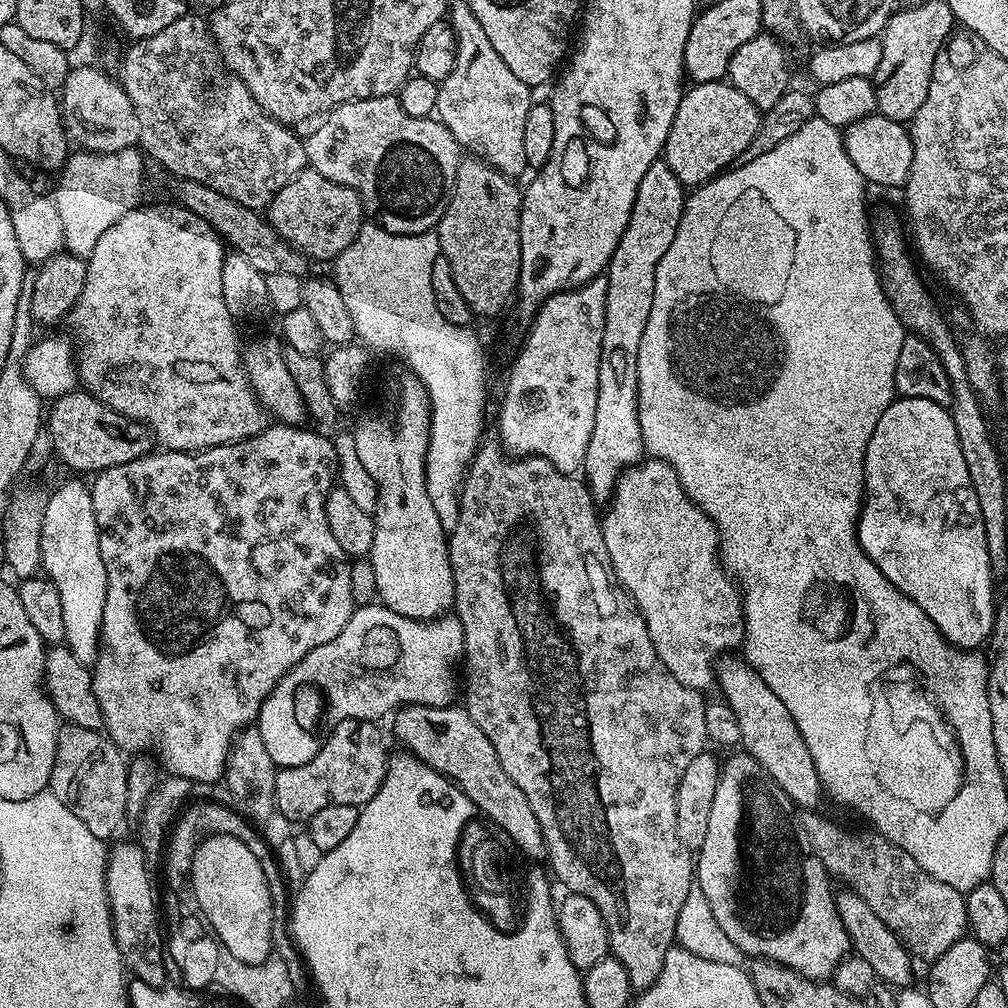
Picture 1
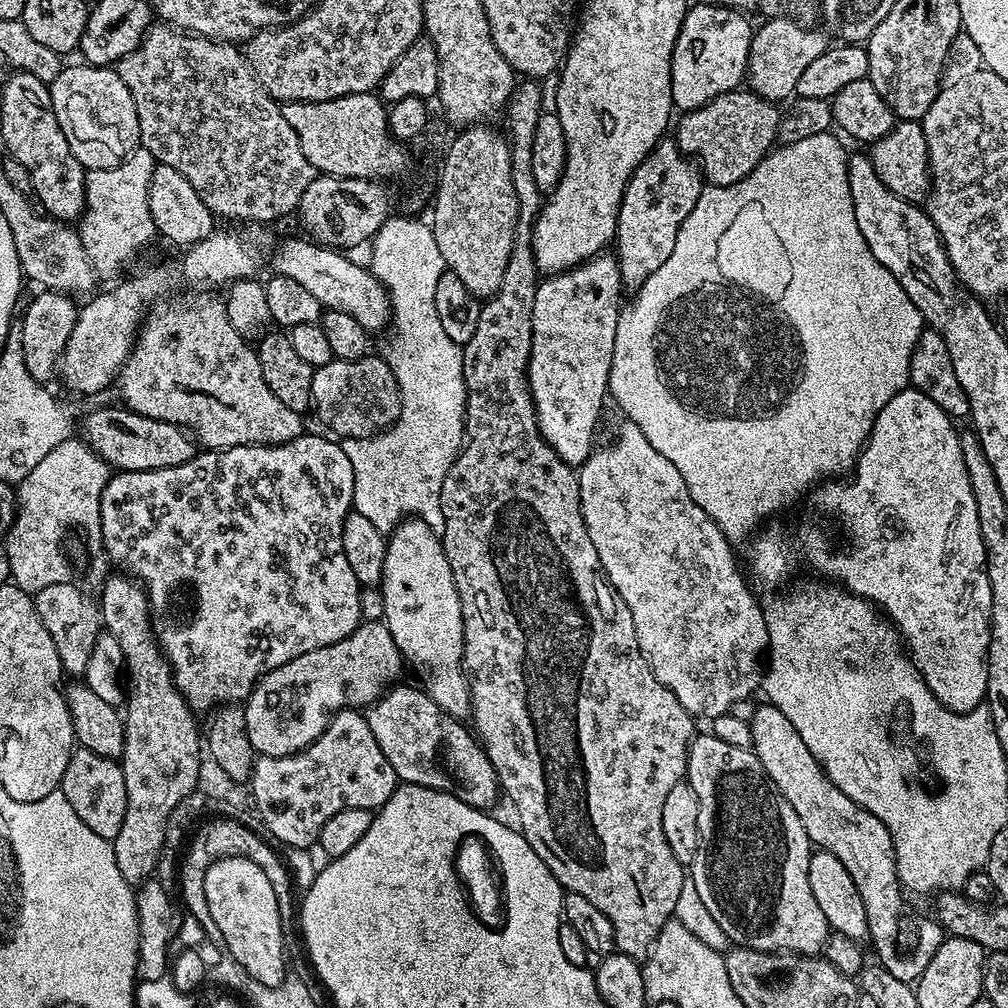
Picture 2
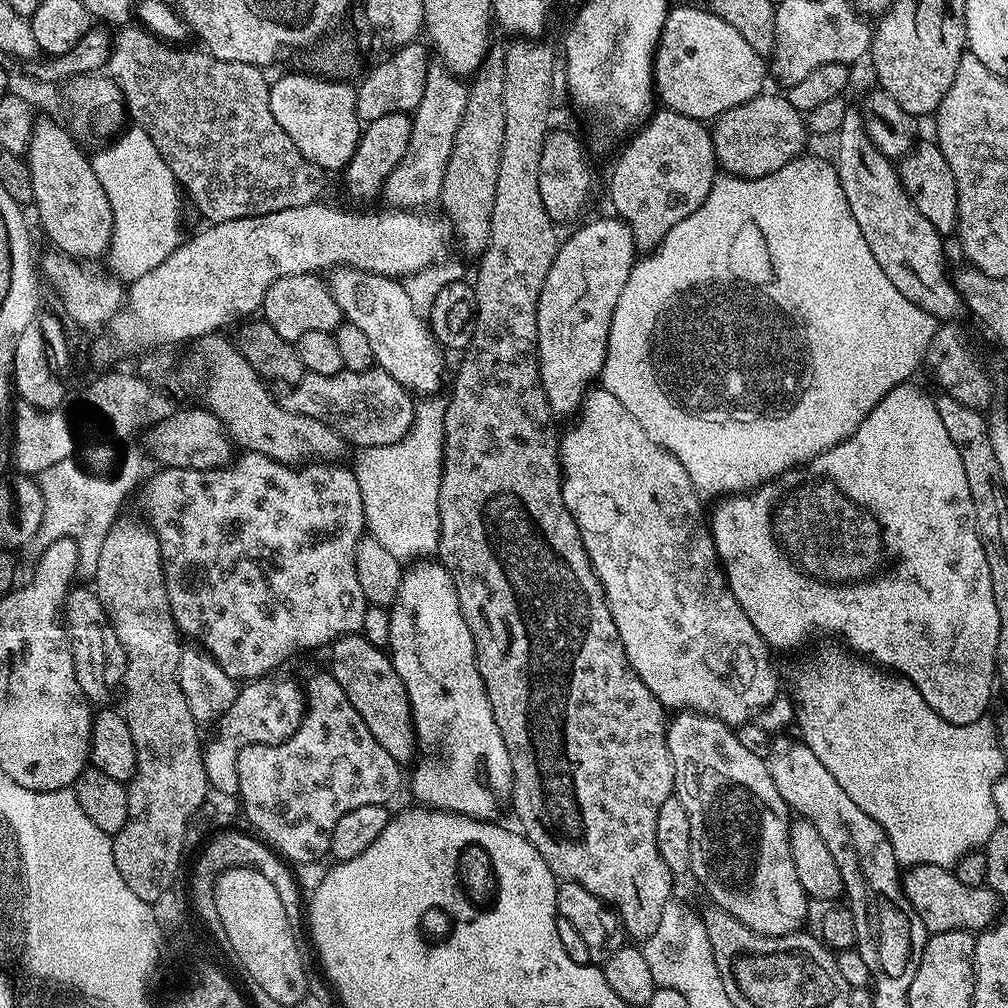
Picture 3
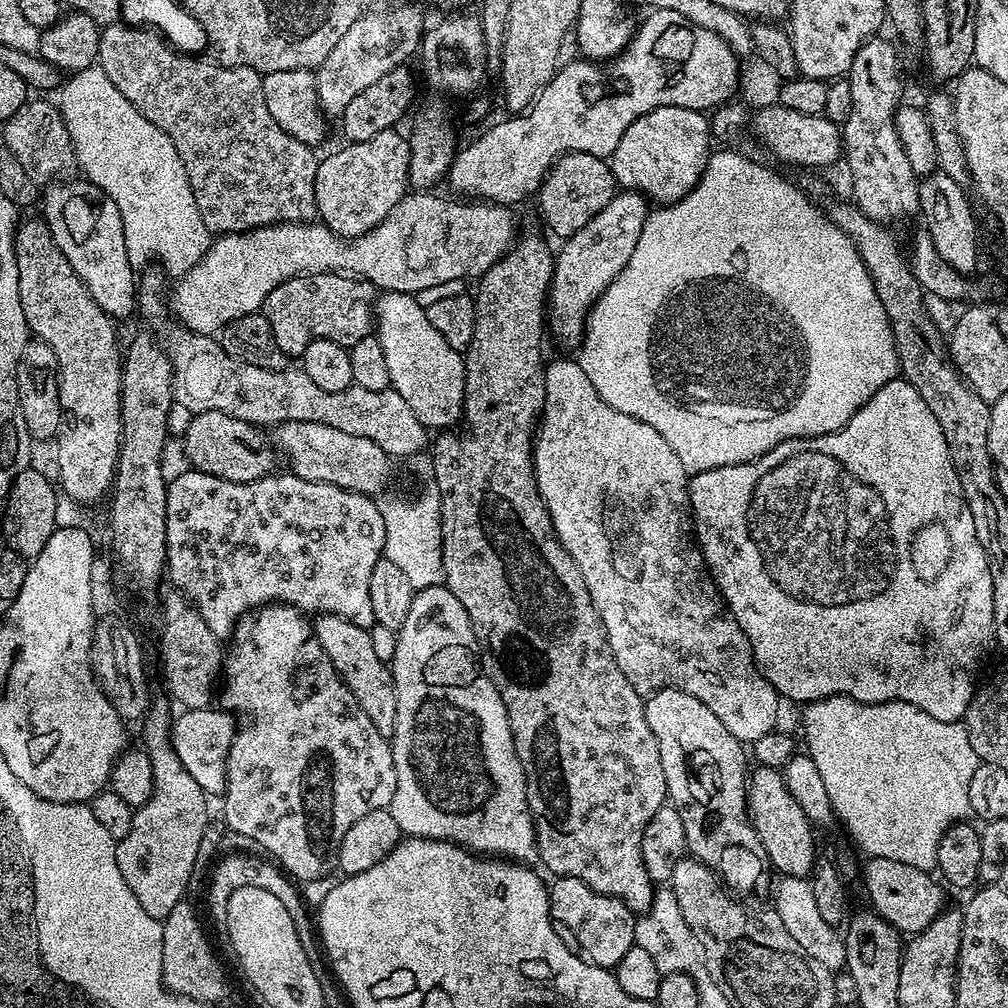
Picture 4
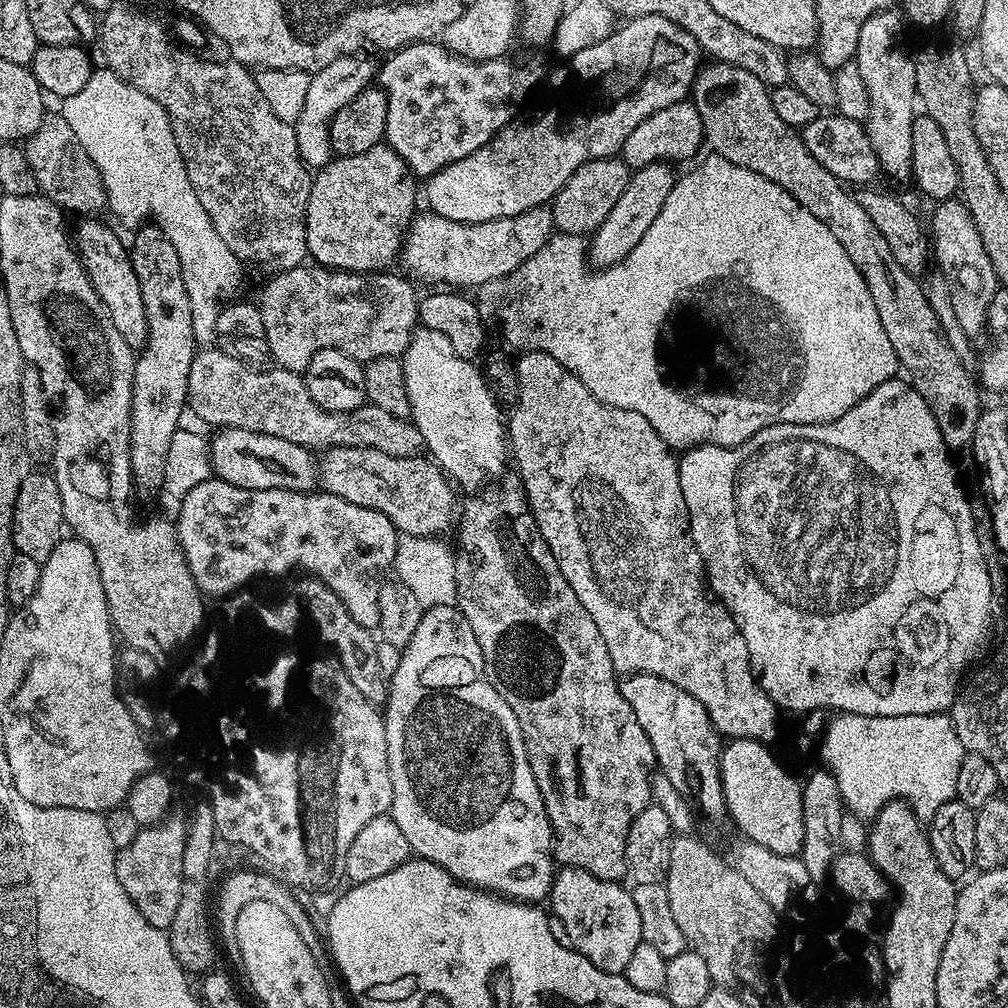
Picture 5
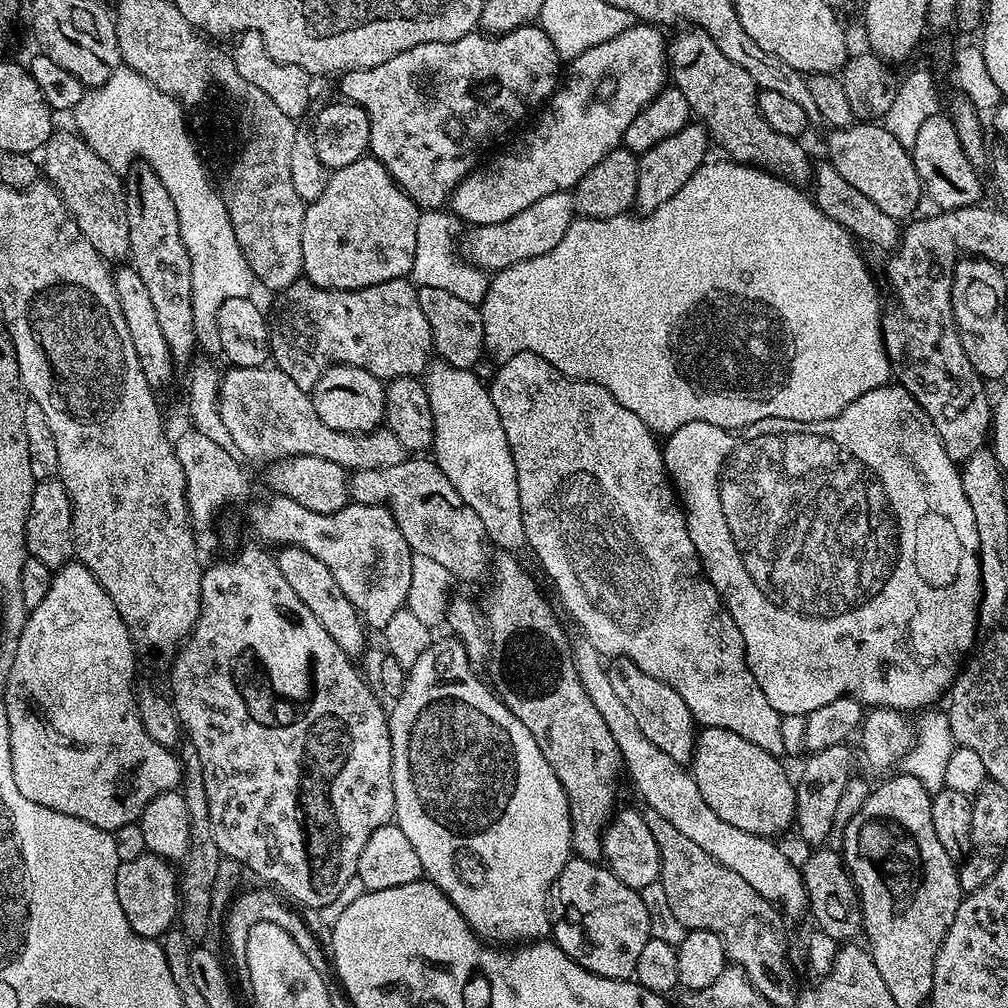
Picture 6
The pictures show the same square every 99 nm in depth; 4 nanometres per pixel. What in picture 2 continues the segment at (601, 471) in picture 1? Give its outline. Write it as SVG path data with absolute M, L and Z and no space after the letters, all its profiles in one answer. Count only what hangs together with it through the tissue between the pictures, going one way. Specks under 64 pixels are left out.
M675 139L659 140L647 158L634 170L624 191L616 219L614 255L620 268L620 283L625 289L640 288L674 250L682 222L694 210L702 191L702 173L676 144Z

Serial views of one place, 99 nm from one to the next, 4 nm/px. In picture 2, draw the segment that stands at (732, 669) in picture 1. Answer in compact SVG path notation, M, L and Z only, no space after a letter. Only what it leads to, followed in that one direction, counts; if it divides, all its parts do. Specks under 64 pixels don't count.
M767 702L761 704L761 708L750 716L751 749L758 762L762 762L782 798L794 806L794 814L802 818L802 826L813 845L834 854L834 858L850 870L850 878L854 878L854 886L858 886L858 894L862 894L866 906L868 940L876 951L875 959L890 970L894 978L909 982L919 980L926 966L930 966L930 958L934 958L938 946L945 940L946 933L935 922L927 924L908 905L909 897L902 891L896 875L896 855L886 826L834 786L814 754L810 754L810 746L806 746L798 730L794 730L794 722L790 722L782 710Z

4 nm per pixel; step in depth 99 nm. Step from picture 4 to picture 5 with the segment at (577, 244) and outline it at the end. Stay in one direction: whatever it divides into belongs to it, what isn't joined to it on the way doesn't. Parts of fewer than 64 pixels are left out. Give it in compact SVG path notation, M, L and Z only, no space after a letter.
M657 162L635 169L629 175L626 190L622 190L622 198L618 198L614 210L606 214L606 222L597 226L587 241L588 259L597 269L608 268L625 260L630 250L634 250L634 246L642 242L642 237L646 235L646 230L650 230L654 218L658 218L658 210L666 206L666 194L670 194L670 190L676 185L678 176L677 173L672 173L672 168L671 163Z

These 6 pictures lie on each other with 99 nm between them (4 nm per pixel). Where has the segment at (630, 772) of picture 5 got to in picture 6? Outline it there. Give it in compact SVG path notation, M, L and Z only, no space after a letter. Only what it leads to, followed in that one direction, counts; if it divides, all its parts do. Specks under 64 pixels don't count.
M500 554L490 564L492 585L488 588L488 597L482 600L482 611L488 622L490 637L486 676L492 691L500 697L501 702L519 718L526 730L530 730L530 734L534 734L538 750L542 750L558 782L562 782L562 790L572 815L573 853L582 860L599 861L604 851L604 829L618 808L616 783L620 776L622 780L618 742L614 742L614 734L610 734L606 722L602 722L602 714L598 714L598 709L594 702L590 702L578 678L570 640L568 644L568 636L564 633L551 602L540 593L535 578L516 559L512 554Z

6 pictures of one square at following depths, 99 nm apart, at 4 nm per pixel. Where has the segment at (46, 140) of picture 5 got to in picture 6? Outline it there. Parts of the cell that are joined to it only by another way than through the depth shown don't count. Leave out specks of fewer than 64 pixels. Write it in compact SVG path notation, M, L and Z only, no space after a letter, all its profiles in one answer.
M69 130L69 132L53 131L51 138L42 149L42 170L47 181L56 188L57 192L64 200L70 215L76 219L78 230L86 234L90 246L98 250L98 254L109 262L115 262L129 255L130 246L130 226L128 225L128 215L126 214L126 188L121 175L114 171L112 167L107 166L106 162L95 154L92 147L89 146L79 133Z

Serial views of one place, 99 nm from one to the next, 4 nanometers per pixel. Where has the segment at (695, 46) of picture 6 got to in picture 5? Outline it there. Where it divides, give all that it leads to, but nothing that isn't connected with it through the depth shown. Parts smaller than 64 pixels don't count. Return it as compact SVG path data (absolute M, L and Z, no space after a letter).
M708 62L696 73L696 81L690 89L690 102L698 110L702 118L702 130L707 147L715 155L726 158L726 162L734 162L734 166L742 166L746 170L754 170L754 174L762 174L762 178L770 178L782 190L786 190L798 201L807 212L814 214L818 222L822 222L838 238L842 250L854 262L858 274L866 282L870 290L870 298L874 298L874 310L878 310L878 318L882 318L882 330L886 330L886 338L894 346L894 354L899 367L909 372L910 383L920 397L930 406L938 426L942 430L942 438L948 443L949 449L967 449L974 438L974 430L978 426L978 418L982 411L980 405L980 392L977 381L964 369L960 356L948 345L948 340L939 332L940 320L924 293L924 288L919 284L913 273L902 270L898 266L898 258L890 250L890 242L882 238L878 226L870 222L870 214L860 205L855 195L847 192L849 189L810 150L806 150L803 135L797 129L791 128L774 111L769 85L764 84L750 70L742 70L733 64L722 64L719 62Z

